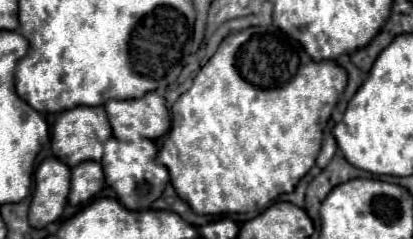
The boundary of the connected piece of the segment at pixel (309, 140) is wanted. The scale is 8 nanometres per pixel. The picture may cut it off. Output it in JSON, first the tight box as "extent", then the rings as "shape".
{"extent":[159,26,347,214],"shape":[[[253,26],[253,28],[241,30],[241,32],[233,32],[221,42],[219,50],[213,54],[213,58],[193,78],[193,86],[185,94],[181,94],[179,100],[173,104],[173,108],[171,108],[173,126],[163,142],[163,148],[159,150],[159,162],[163,166],[167,166],[167,170],[171,174],[171,184],[177,190],[177,196],[181,200],[185,200],[197,214],[227,214],[227,212],[247,214],[247,212],[265,210],[277,196],[293,192],[297,182],[315,164],[315,158],[321,148],[323,128],[327,126],[331,110],[337,106],[337,100],[339,100],[341,92],[345,90],[345,86],[347,86],[347,72],[339,64],[335,64],[331,60],[323,60],[323,62],[311,60],[297,40],[291,40],[287,34],[283,34],[275,26]]]}

